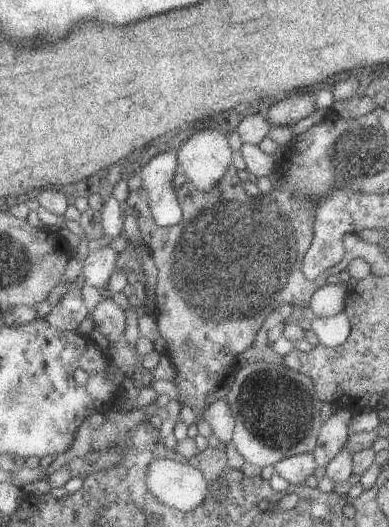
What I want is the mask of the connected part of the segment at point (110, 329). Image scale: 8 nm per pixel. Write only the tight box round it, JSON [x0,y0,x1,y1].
[91,298,126,341]

